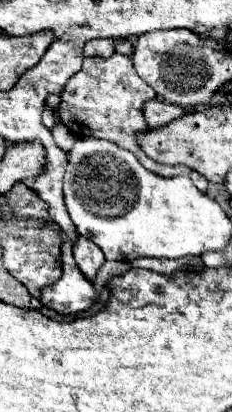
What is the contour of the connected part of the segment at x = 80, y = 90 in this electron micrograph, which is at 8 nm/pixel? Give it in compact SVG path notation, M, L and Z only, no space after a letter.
M112 53L112 57L104 59L104 57L86 57L82 69L68 81L64 93L62 93L62 101L56 109L56 115L60 117L60 121L76 135L94 135L98 139L108 139L108 141L116 141L116 145L132 151L138 161L164 177L174 177L174 175L186 175L194 181L194 185L200 191L206 191L208 181L206 177L202 177L200 173L188 169L188 167L164 167L160 163L156 163L154 159L150 159L136 141L138 133L144 133L146 127L146 119L142 113L142 107L146 101L154 99L156 91L138 77L134 63L132 63L132 55L122 55L122 53Z

